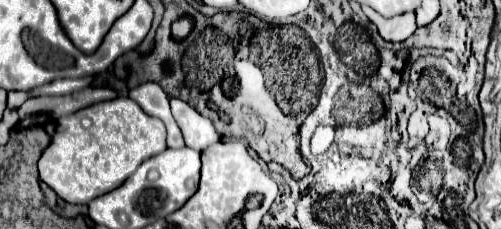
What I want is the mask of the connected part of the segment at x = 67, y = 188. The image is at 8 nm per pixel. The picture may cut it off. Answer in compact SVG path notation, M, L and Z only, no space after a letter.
M114 98L59 118L54 136L38 160L38 172L40 180L62 200L70 204L88 204L118 188L144 160L164 150L166 126L162 120L148 116L130 98Z

